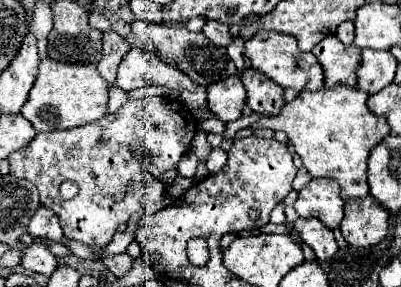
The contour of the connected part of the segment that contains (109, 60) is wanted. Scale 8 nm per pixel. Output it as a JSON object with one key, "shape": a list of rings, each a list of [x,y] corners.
{"shape":[[[108,30],[108,32],[102,32],[102,60],[98,62],[98,70],[100,74],[106,78],[108,86],[114,84],[114,78],[116,78],[116,68],[122,60],[122,56],[132,48],[122,36],[118,36],[116,32]]]}

